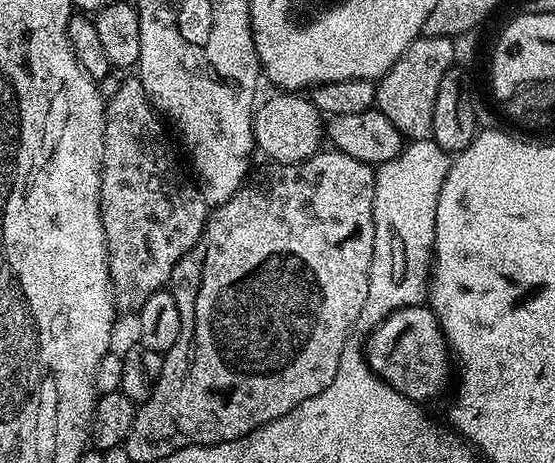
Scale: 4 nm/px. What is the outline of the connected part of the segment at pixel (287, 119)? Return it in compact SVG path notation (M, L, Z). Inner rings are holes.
M276 92L273 98L268 98L255 107L252 116L252 141L255 149L260 150L273 163L281 162L301 162L307 158L313 158L321 149L320 137L325 137L326 130L320 127L322 115L318 107L312 103L311 97L305 96L300 92Z

